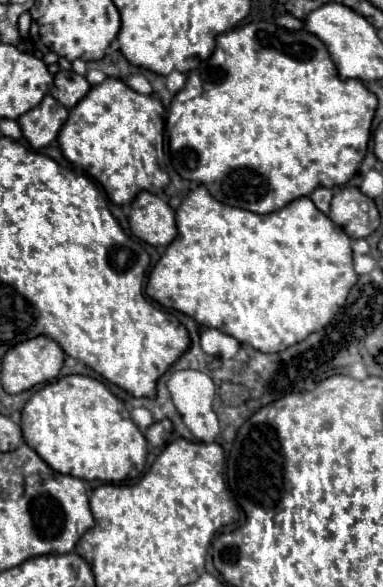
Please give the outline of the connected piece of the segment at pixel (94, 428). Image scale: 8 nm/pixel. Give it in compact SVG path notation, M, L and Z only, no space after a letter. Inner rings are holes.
M83 374L63 376L35 392L21 410L25 442L55 472L83 480L137 482L147 458L147 440L133 424L129 410L109 388Z

